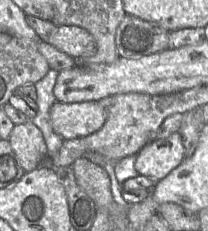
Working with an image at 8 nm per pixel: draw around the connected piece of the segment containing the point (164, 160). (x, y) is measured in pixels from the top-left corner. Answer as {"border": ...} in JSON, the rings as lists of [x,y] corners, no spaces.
{"border":[[[179,131],[166,138],[157,138],[143,147],[136,154],[135,170],[139,175],[159,181],[166,177],[173,169],[178,167],[184,160],[184,146]]]}

